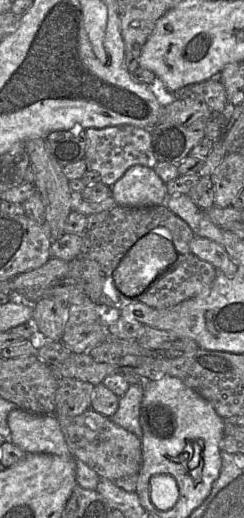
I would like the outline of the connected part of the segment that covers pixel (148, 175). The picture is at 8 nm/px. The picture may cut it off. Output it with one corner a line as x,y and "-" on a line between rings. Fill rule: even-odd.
143,165
131,166
111,186
111,195
117,205
124,207
157,206
169,196
166,183
153,168

